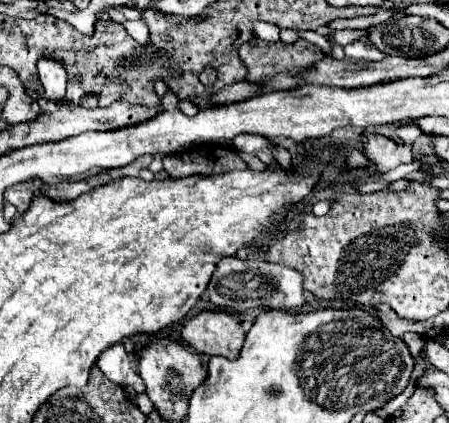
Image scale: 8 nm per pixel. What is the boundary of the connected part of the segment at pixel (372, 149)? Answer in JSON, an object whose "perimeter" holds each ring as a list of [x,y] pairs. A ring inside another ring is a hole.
{"perimeter":[[[365,135],[367,141],[363,143],[363,153],[377,163],[377,167],[385,173],[389,169],[395,169],[401,163],[411,163],[413,155],[411,155],[411,147],[409,145],[397,145],[381,135]]]}

